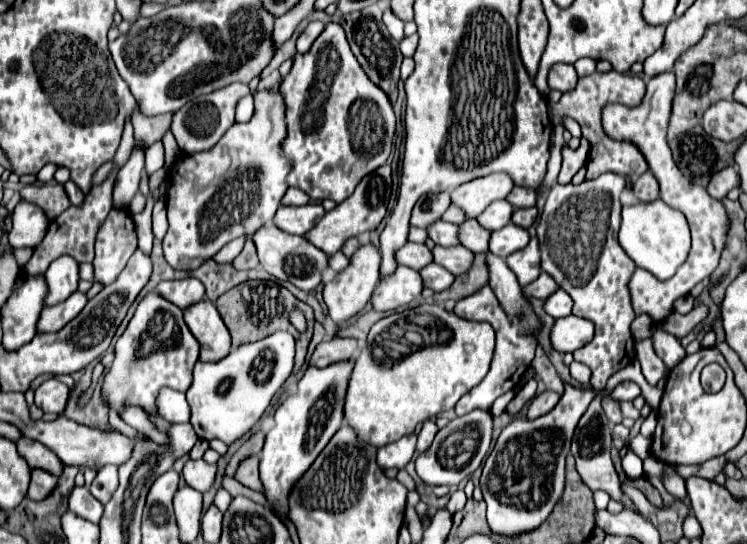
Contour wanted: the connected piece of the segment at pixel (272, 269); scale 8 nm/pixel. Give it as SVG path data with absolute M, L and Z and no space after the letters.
M269 224L269 226L259 228L253 234L253 242L255 242L255 248L257 248L257 256L259 256L261 266L269 274L273 274L275 278L289 280L291 284L295 284L297 288L301 288L305 292L315 290L317 284L321 282L321 272L323 272L323 268L327 268L327 258L329 256L325 252L321 252L319 248L315 248L313 244L309 244L303 236L287 234L287 232L279 230L277 226Z

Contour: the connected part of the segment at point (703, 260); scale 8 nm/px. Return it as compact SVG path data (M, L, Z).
M665 72L665 74L659 74L659 76L647 80L647 92L639 106L623 108L621 104L607 104L607 108L603 108L603 132L607 132L607 136L611 136L613 140L627 140L627 142L635 144L643 152L643 158L649 164L649 172L653 172L653 176L659 182L659 198L667 206L685 214L689 230L691 230L691 238L693 238L687 262L683 262L679 266L679 270L673 278L661 282L650 272L637 268L629 280L631 306L633 306L635 314L637 316L647 314L655 324L661 324L673 312L673 302L677 298L687 296L697 282L711 276L711 272L719 264L721 252L727 242L729 224L731 224L723 202L711 198L703 186L691 184L691 180L687 180L679 172L679 168L671 156L671 150L667 146L667 138L665 138L667 124L655 124L655 120L669 120L673 96L675 96L675 74Z

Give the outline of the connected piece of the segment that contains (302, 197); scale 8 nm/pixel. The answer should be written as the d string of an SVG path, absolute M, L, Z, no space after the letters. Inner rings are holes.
M289 188L287 194L283 196L283 204L299 204L301 206L301 204L307 204L307 202L311 202L309 196L305 192L297 190L297 188Z

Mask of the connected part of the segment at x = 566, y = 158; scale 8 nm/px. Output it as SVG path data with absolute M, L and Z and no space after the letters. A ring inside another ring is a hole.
M581 138L581 146L576 150L572 150L568 146L563 148L561 172L559 172L559 182L561 184L571 182L573 176L577 174L577 170L581 166L585 166L587 154L589 154L589 142L585 138Z

